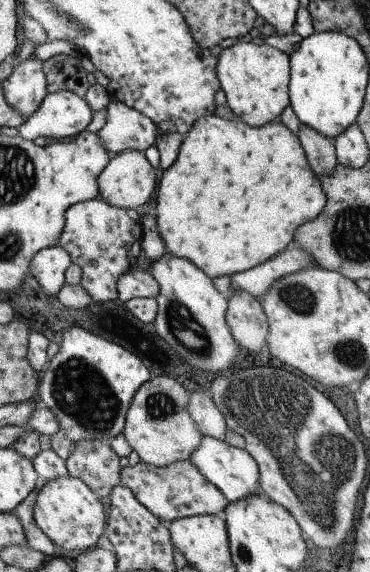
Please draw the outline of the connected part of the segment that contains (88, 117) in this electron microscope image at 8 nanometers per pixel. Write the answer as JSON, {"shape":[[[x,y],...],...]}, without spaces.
{"shape":[[[72,91],[48,93],[39,110],[19,128],[19,136],[34,141],[38,137],[68,139],[83,133],[92,121],[91,105]]]}

